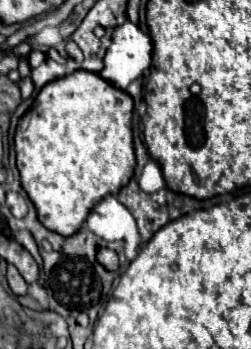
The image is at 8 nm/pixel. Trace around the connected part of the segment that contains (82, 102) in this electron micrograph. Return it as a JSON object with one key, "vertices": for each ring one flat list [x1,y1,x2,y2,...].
{"vertices":[[76,70,64,78,48,82,36,96,32,110,16,128,16,166,20,184,32,200,38,220,52,232,72,236,80,230,88,212,108,194,118,194,134,174,132,144,132,110,134,102,128,92,108,84,94,72]]}

